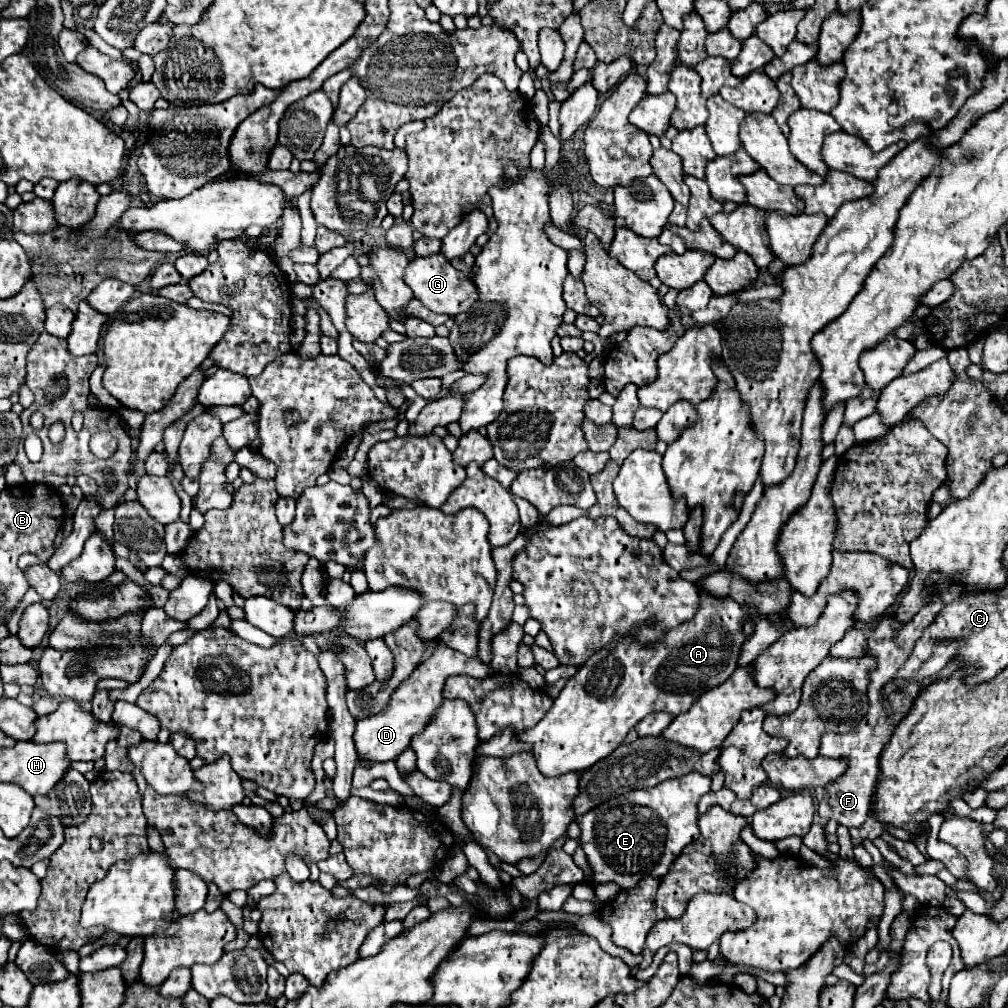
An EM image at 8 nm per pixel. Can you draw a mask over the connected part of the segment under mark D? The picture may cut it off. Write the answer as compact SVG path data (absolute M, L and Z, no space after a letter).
M437 646L433 654L413 670L411 678L407 678L407 682L401 682L401 686L397 686L393 700L379 714L357 722L357 730L353 734L353 742L357 748L357 762L365 760L377 764L395 760L411 744L413 734L421 732L427 726L431 714L441 706L443 684L451 674L487 678L491 674L491 668L487 664L481 664L477 658L469 658L465 654L459 654L457 650L451 650L449 646Z

